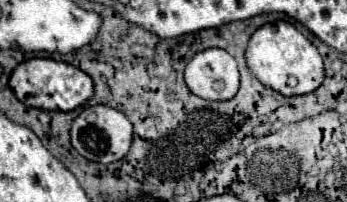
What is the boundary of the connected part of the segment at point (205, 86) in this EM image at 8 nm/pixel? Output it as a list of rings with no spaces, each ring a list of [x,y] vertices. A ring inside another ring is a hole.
[[[205,49],[187,63],[185,83],[197,97],[213,101],[231,99],[239,89],[237,63],[225,49]]]

